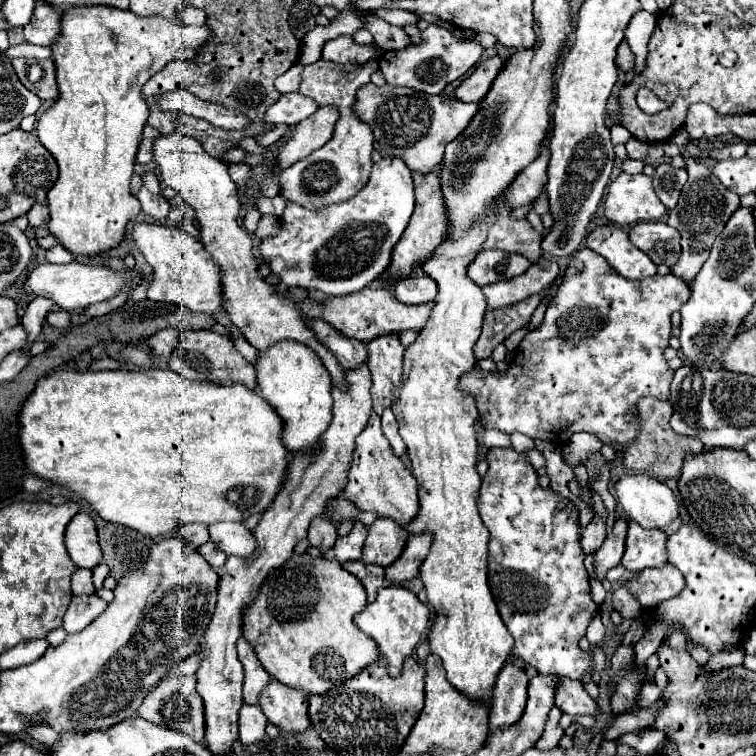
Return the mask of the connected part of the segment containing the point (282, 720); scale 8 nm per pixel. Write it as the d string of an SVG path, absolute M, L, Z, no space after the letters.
M276 679L262 689L260 707L268 721L282 731L300 733L310 725L308 693L302 689L292 689Z

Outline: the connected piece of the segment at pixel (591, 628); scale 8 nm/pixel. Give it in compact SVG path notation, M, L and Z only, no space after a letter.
M599 611L592 623L588 625L588 631L586 631L586 639L590 641L590 645L600 645L602 639L604 639L604 625L601 621L601 611Z

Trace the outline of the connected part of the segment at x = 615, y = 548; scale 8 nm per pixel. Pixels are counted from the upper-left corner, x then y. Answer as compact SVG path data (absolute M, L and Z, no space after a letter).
M618 519L610 535L606 535L604 545L594 555L594 577L598 581L602 581L612 567L620 565L620 557L624 553L624 541L626 541L626 521Z

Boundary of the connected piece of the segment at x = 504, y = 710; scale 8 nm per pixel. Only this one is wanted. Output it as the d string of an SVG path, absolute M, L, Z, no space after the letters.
M512 663L504 665L496 677L492 705L490 705L490 729L510 727L520 721L526 707L528 677Z

